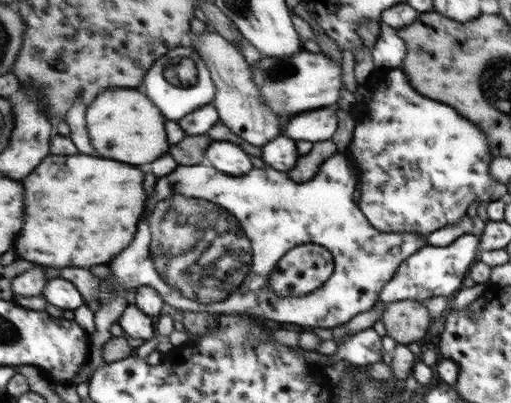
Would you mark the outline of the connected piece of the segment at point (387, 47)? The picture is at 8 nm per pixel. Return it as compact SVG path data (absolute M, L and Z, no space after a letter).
M381 23L379 35L370 47L374 68L398 69L405 52L406 47L398 38L397 29Z

